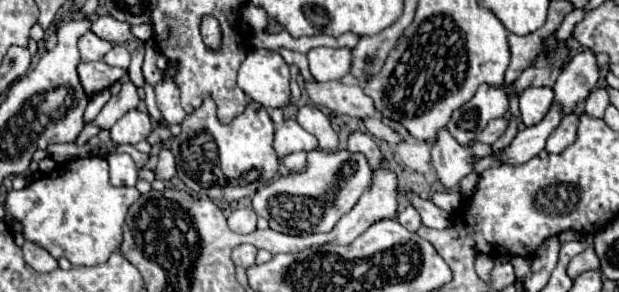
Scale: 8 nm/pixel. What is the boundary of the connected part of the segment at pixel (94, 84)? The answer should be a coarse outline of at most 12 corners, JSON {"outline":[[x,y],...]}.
{"outline":[[79,62],[77,74],[91,100],[125,70],[105,62]]}

